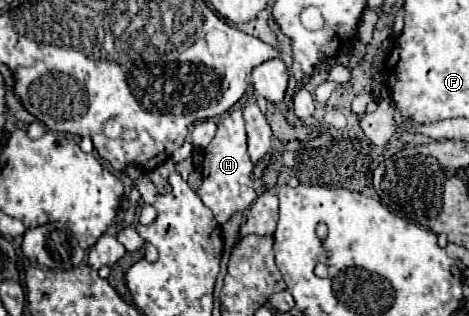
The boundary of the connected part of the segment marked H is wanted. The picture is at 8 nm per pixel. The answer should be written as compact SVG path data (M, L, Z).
M239 108L231 110L217 124L217 134L211 140L211 144L205 148L205 160L207 160L207 168L205 168L203 184L197 190L197 194L203 200L203 204L213 212L217 224L221 224L219 218L223 218L223 222L227 222L235 212L249 208L249 206L245 206L245 200L239 200L233 196L233 186L253 186L253 182L249 180L249 174L253 170L253 162L247 154L245 122L243 122L243 114Z

